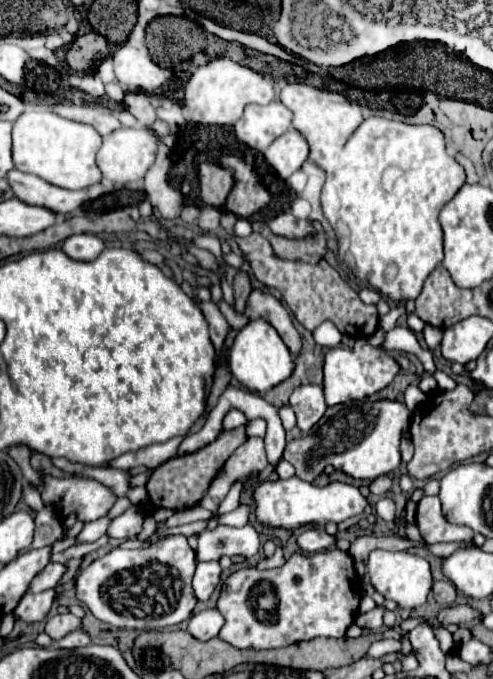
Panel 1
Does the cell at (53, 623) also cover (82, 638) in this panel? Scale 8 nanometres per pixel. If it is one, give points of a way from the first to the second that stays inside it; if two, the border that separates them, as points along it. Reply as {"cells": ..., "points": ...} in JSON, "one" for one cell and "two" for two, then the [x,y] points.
{"cells":"two","points":[[56,643],[57,641],[60,641],[62,638],[64,638],[64,636],[70,634],[70,632],[75,632],[78,628],[81,628],[82,626]]}

